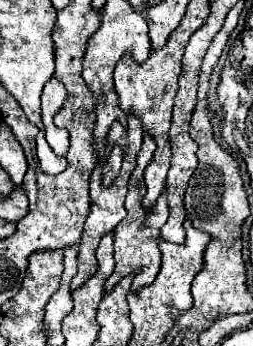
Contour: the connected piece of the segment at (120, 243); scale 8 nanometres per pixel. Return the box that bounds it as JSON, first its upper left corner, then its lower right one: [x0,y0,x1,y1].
[104,134,168,294]

